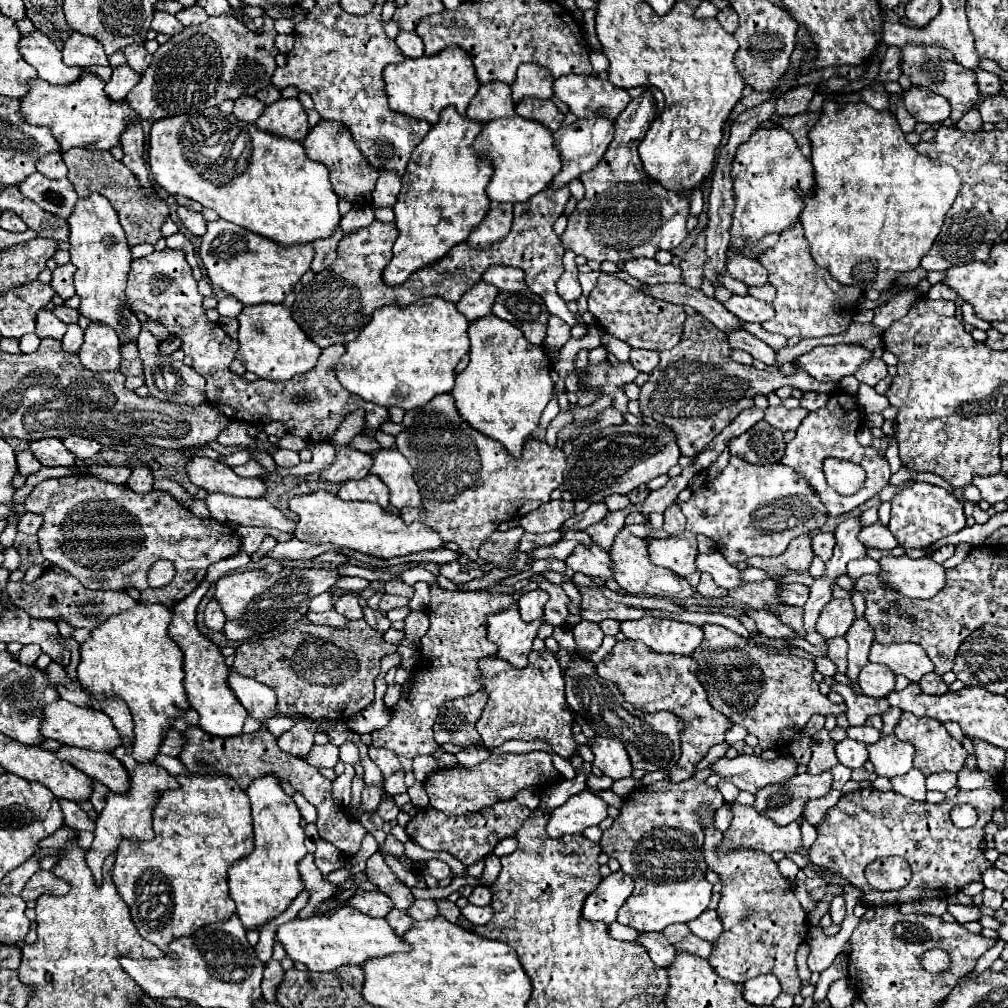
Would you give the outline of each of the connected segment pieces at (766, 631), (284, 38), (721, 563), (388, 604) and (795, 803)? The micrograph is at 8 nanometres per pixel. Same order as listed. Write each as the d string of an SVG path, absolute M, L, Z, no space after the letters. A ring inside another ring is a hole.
M749 608L749 610L745 610L745 614L755 620L757 630L759 630L763 636L767 636L767 638L795 638L793 630L791 630L789 626L781 624L771 612Z
M277 34L275 38L275 45L277 46L278 50L282 54L288 54L294 46L294 35L281 35Z
M711 552L711 554L699 554L697 556L697 568L699 572L707 572L713 576L715 584L721 586L721 588L737 588L743 584L741 580L741 570L731 566L723 556L721 552Z
M383 594L381 602L379 602L379 610L381 612L389 612L393 608L401 608L401 606L407 606L409 604L409 598L401 598L401 596L393 596L393 594Z
M831 772L797 774L785 784L769 784L755 794L753 808L769 816L777 826L799 820L805 800L821 798L831 790Z

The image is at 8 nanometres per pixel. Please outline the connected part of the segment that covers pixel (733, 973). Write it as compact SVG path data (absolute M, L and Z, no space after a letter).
M701 806L699 810L705 826L705 862L721 876L721 900L717 914L723 922L721 940L709 958L713 970L725 978L743 984L757 974L773 974L779 978L785 994L799 994L801 980L797 976L795 952L807 940L807 916L795 898L789 880L785 880L769 854L753 852L751 848L733 848L733 852L719 852L723 832L713 826L713 810Z

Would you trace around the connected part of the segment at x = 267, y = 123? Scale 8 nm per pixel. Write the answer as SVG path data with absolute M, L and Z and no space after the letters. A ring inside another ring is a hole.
M281 98L263 110L263 114L257 120L257 128L263 128L273 136L291 138L299 142L309 132L307 112L303 110L297 98L289 98L289 100Z

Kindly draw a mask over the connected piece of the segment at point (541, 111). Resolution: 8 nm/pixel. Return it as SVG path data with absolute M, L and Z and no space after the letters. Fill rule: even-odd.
M527 98L527 100L521 100L521 102L515 106L515 112L517 112L521 118L535 120L535 122L543 124L543 126L549 128L551 132L559 130L561 124L563 124L563 114L557 110L557 106L555 106L551 100Z

